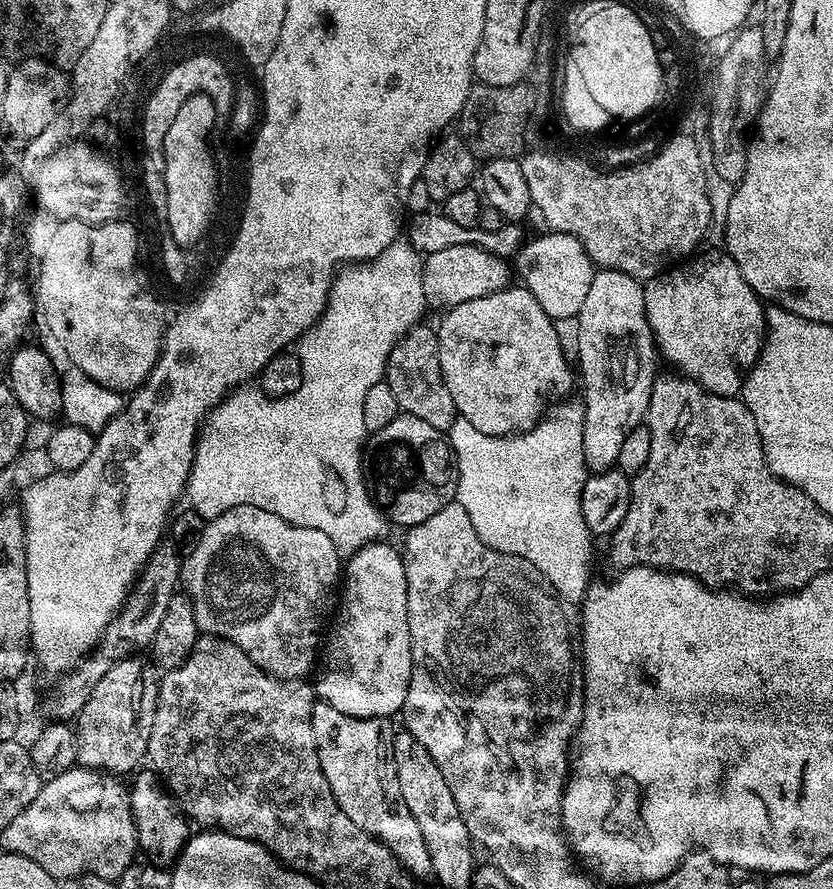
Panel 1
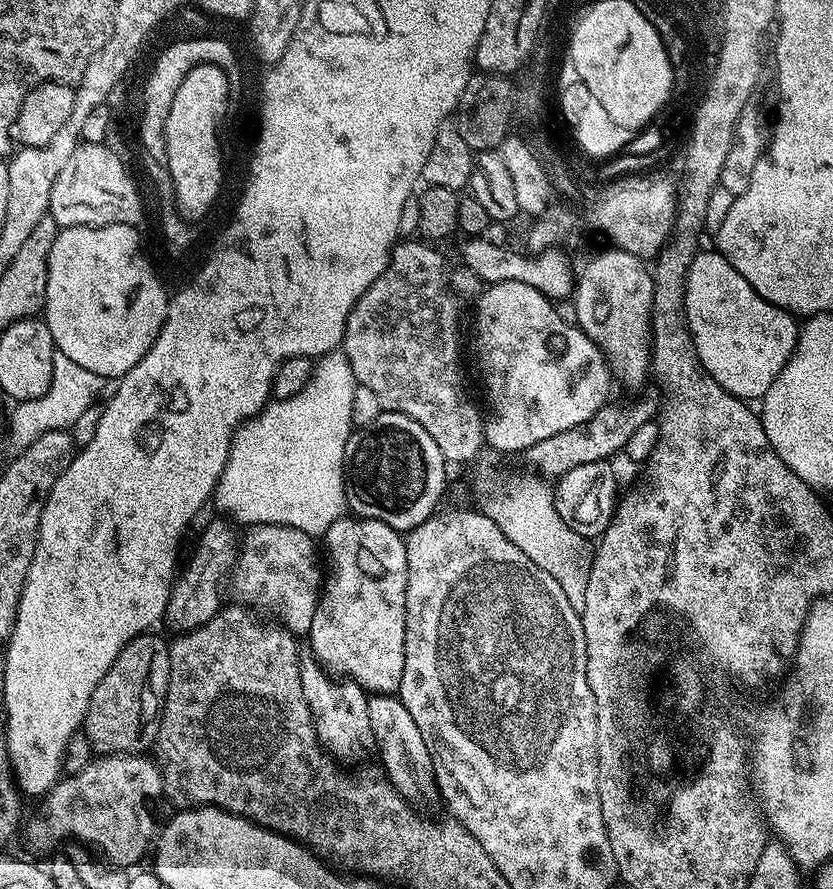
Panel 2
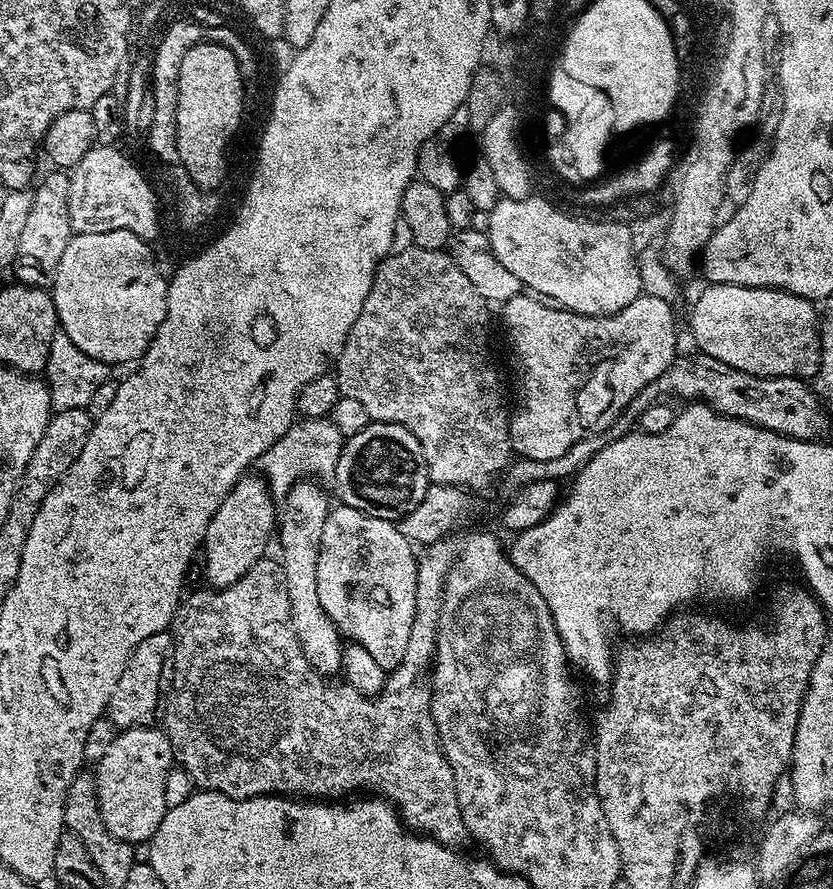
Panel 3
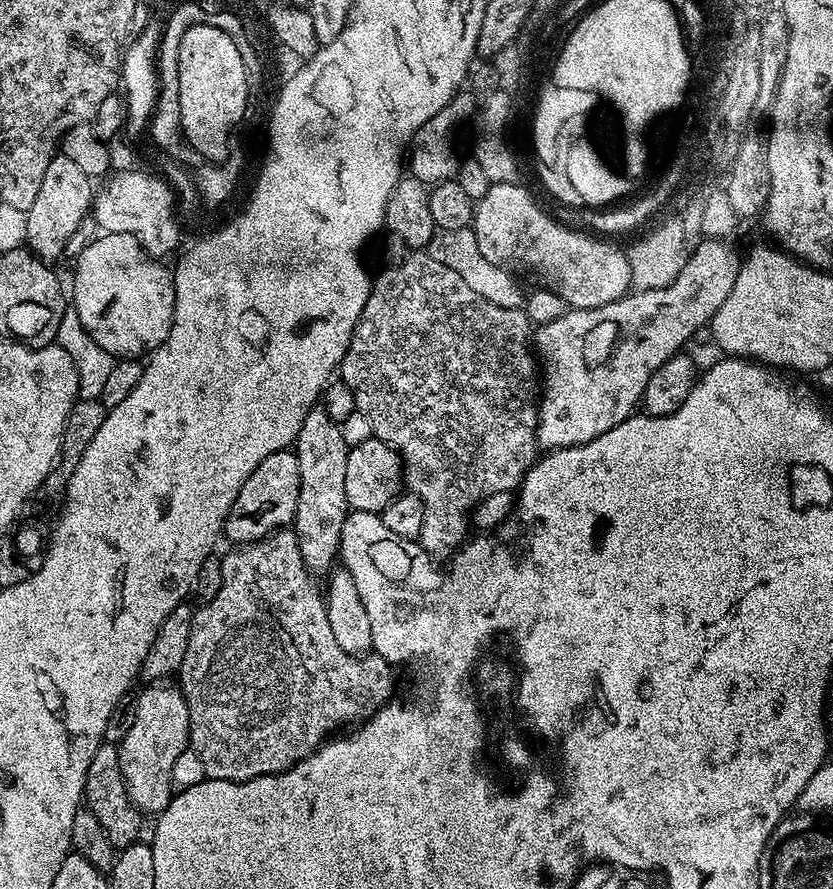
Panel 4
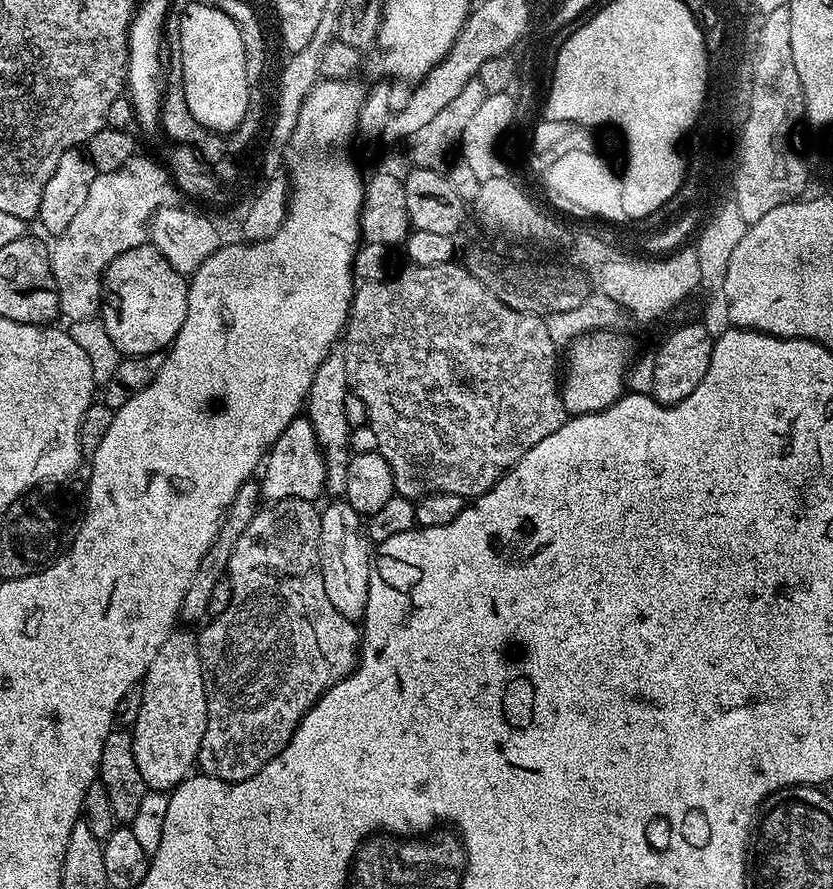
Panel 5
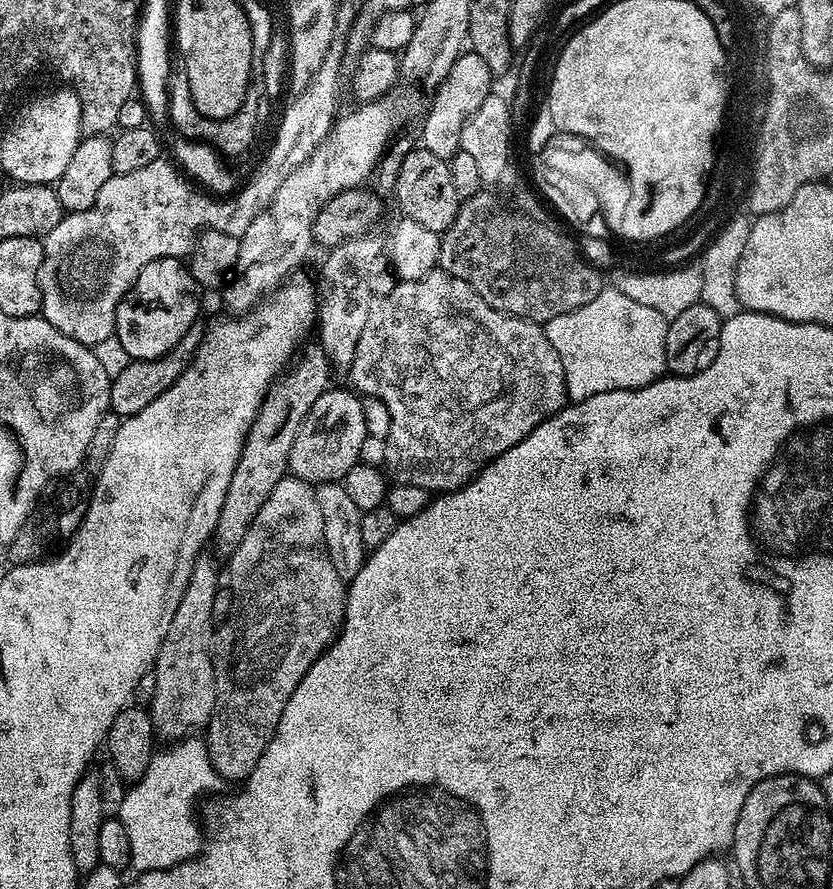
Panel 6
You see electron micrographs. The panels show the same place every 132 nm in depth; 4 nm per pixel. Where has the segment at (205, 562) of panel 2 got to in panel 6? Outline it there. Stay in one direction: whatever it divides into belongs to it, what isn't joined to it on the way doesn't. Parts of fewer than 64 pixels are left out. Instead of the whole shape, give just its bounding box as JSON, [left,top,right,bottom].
[289,387,368,486]

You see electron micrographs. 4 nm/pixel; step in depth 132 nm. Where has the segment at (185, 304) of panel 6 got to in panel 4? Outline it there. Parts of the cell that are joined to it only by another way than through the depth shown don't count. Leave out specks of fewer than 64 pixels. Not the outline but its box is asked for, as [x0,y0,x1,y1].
[70,232,176,358]

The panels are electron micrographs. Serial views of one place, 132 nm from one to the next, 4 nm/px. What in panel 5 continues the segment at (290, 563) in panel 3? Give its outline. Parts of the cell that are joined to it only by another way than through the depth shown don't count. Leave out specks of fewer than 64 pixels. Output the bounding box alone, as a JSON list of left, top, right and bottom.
[306,350,350,497]

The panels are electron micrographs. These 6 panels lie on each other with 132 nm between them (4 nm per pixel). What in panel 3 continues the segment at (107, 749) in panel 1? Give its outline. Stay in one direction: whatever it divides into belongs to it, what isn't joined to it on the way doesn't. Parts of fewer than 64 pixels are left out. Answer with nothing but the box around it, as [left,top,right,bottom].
[106,630,173,729]

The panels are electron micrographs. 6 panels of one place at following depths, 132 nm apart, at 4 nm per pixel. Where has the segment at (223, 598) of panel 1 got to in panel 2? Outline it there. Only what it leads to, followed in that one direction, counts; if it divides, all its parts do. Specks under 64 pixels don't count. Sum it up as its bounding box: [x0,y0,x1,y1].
[230,524,322,634]

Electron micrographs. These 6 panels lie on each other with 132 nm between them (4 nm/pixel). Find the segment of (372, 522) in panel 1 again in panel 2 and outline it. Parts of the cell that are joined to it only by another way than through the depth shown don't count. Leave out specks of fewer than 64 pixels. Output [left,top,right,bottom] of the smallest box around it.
[214,350,357,538]

